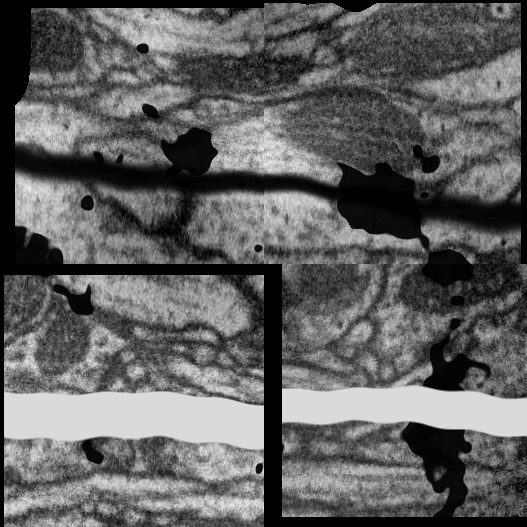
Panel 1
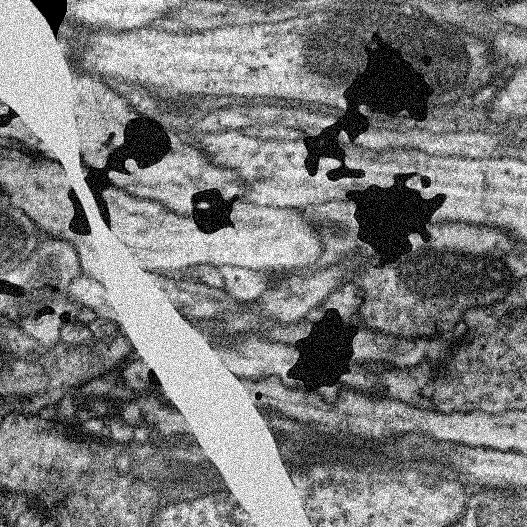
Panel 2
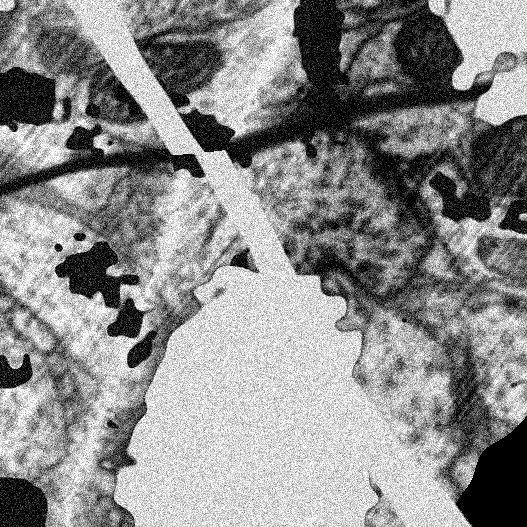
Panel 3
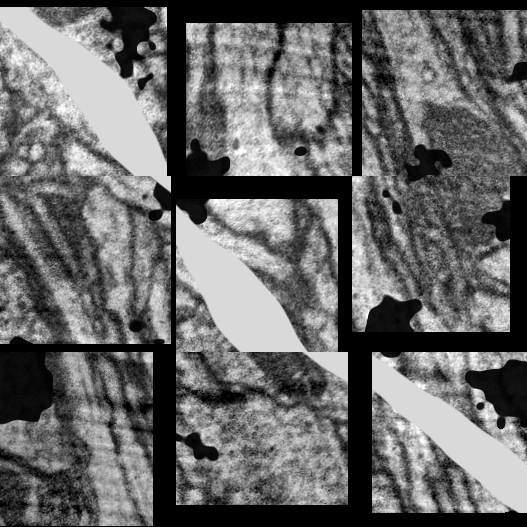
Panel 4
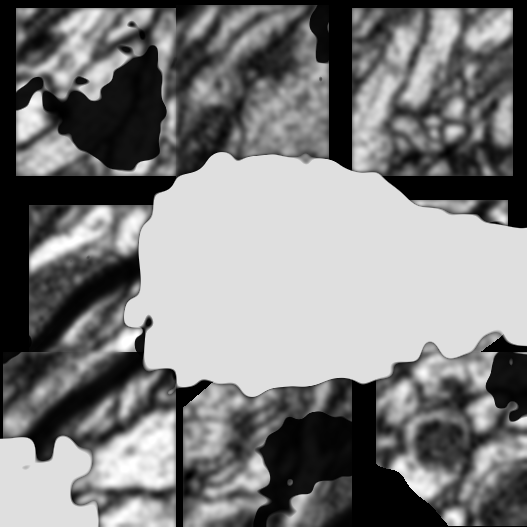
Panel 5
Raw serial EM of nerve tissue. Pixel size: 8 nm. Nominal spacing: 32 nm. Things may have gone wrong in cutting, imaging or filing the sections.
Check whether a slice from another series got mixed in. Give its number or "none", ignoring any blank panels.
3

